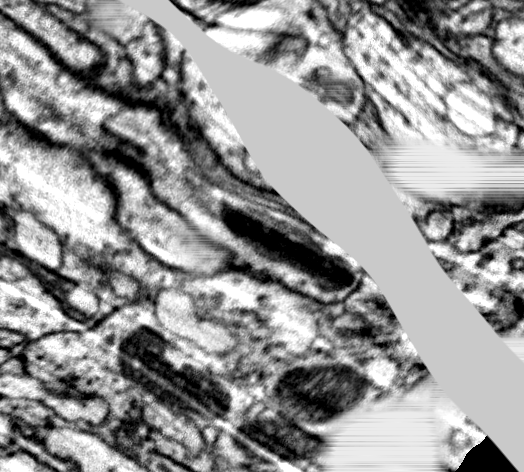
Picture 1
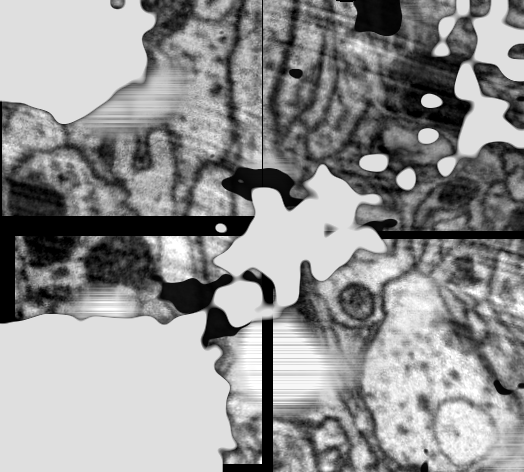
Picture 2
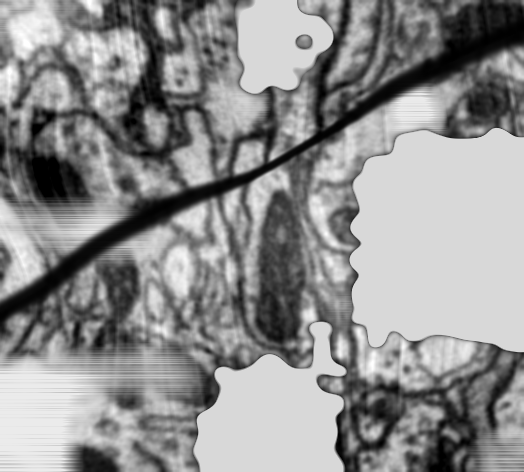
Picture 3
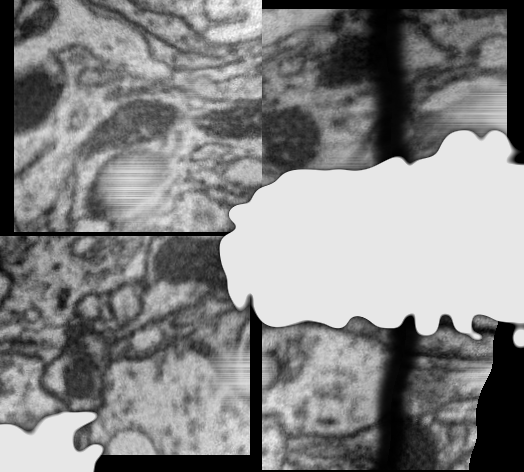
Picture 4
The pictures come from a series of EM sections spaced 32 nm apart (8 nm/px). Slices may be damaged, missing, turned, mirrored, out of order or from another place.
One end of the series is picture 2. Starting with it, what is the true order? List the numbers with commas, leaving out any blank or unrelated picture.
2, 3, 4, 1

